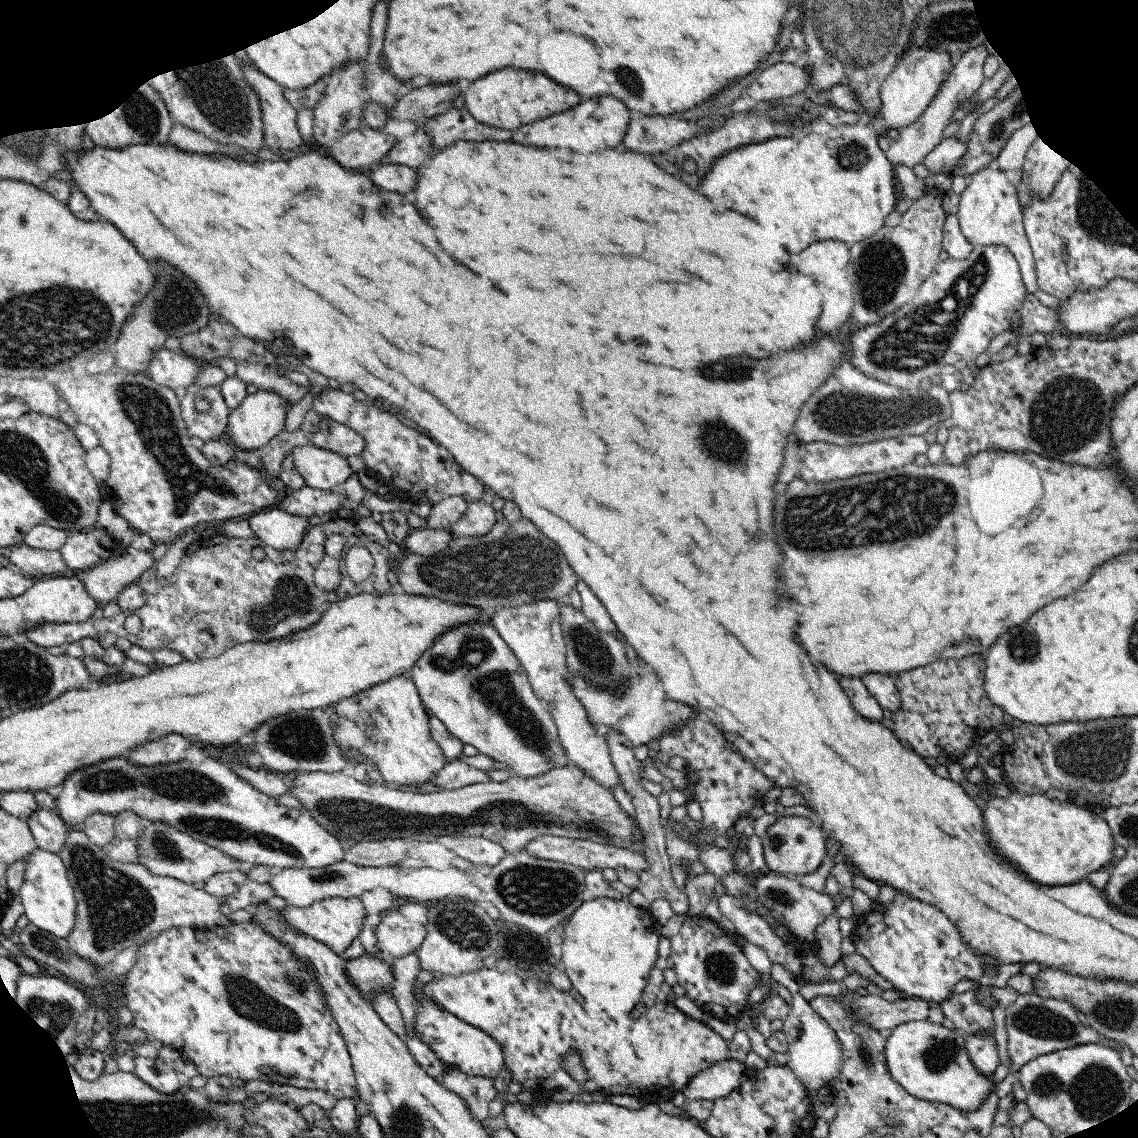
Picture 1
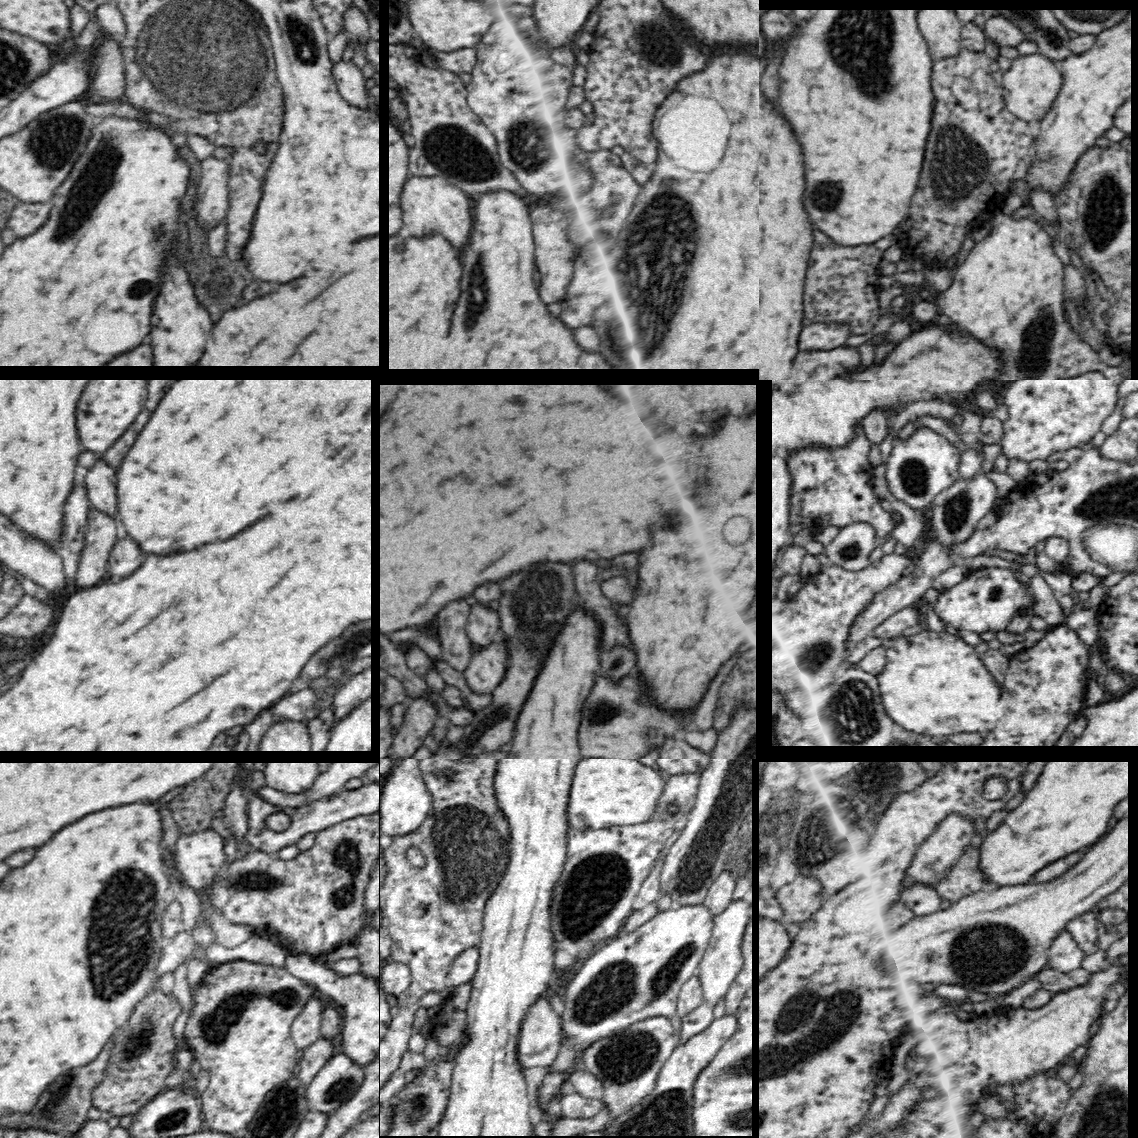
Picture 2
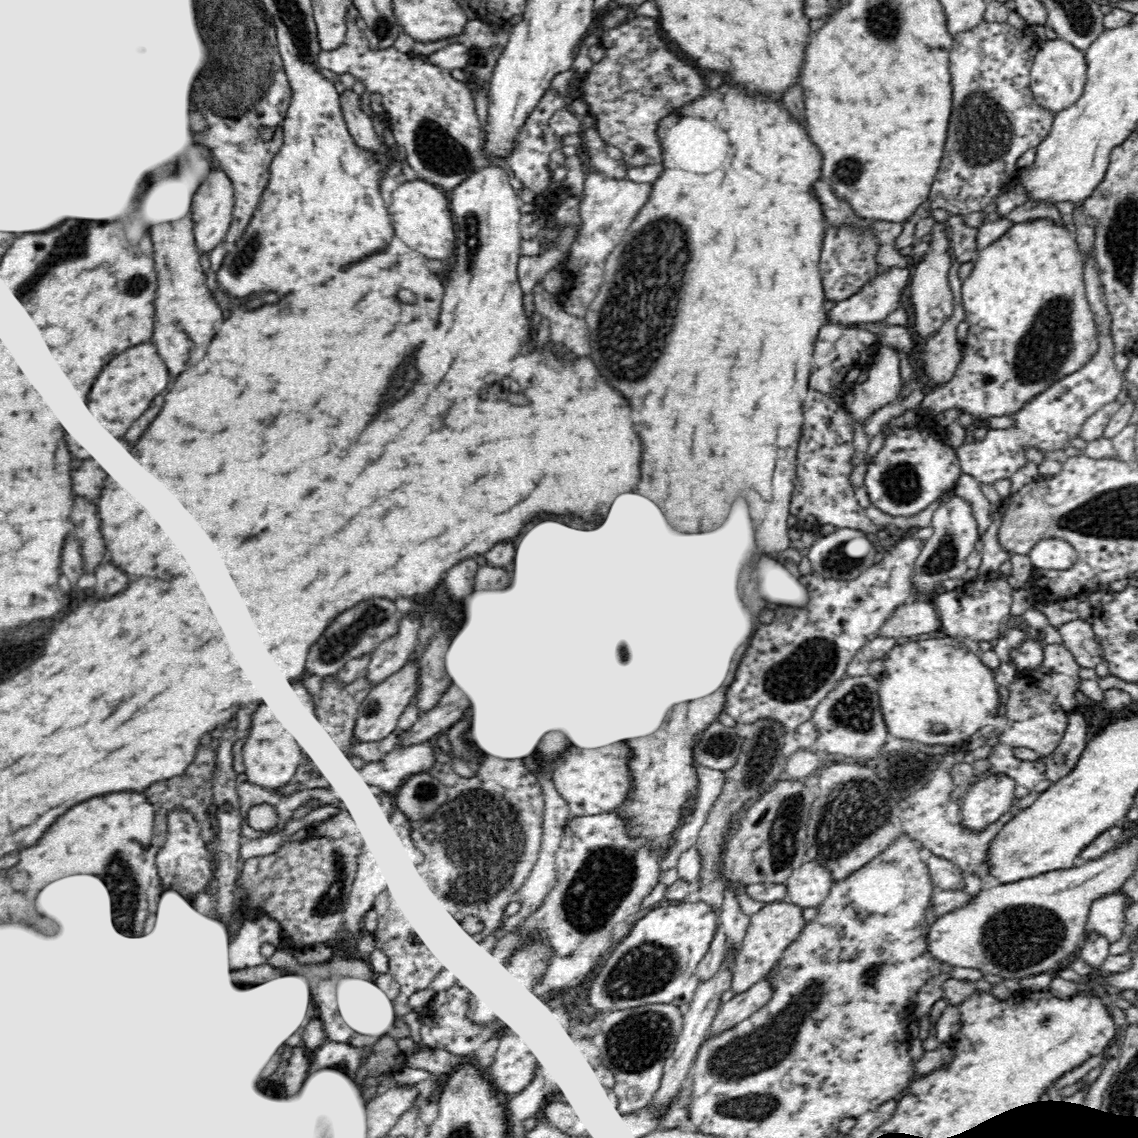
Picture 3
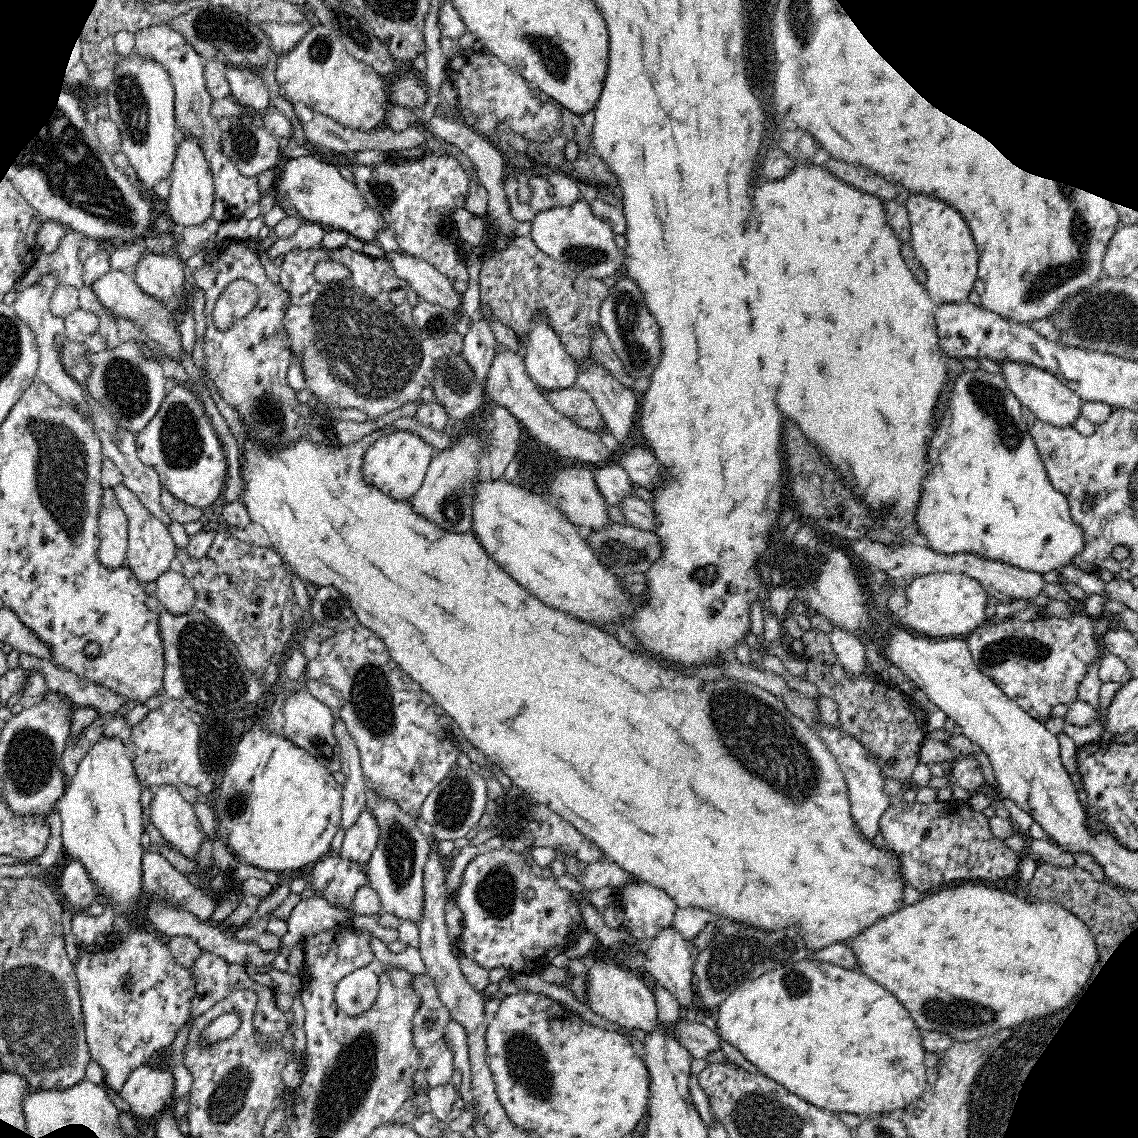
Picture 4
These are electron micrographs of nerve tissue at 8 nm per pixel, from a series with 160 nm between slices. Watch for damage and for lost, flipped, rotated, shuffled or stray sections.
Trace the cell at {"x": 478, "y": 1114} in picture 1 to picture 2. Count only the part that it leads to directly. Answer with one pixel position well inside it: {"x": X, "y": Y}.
{"x": 967, "y": 878}

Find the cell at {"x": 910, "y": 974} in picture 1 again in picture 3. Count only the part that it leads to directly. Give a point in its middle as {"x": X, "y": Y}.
{"x": 1049, "y": 423}

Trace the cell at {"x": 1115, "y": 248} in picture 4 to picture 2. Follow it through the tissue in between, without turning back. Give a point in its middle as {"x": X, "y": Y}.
{"x": 26, "y": 219}

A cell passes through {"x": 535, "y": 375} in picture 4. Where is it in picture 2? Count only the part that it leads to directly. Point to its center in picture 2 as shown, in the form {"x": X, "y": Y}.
{"x": 363, "y": 732}

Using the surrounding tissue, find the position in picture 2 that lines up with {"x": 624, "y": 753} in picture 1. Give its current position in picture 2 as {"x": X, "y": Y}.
{"x": 751, "y": 603}

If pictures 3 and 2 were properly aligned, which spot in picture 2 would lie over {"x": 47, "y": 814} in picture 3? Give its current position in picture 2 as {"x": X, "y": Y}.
{"x": 58, "y": 817}

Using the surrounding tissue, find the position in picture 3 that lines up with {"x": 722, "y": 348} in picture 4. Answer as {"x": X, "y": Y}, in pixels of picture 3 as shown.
{"x": 316, "y": 531}

